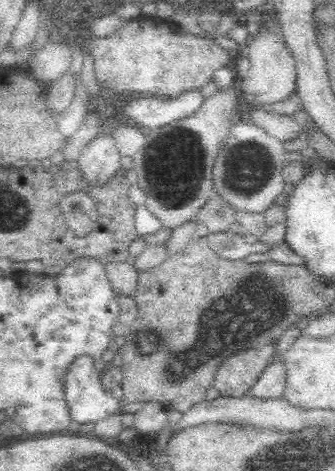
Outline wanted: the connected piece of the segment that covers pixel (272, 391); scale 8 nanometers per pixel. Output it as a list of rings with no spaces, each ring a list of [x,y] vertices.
[[[275,361],[268,364],[257,380],[245,390],[245,396],[263,401],[276,399],[282,396],[283,390],[283,365]]]

